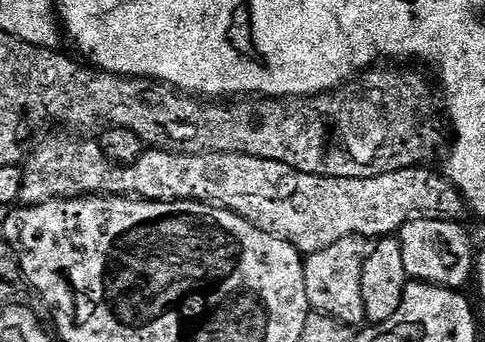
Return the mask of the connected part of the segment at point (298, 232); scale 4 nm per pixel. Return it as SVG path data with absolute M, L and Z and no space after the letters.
M72 135L76 137L48 137L40 146L33 148L27 154L26 160L22 166L24 170L24 186L20 192L20 205L41 205L47 201L56 201L59 197L87 197L89 195L115 195L118 197L133 196L145 201L202 201L210 205L219 205L222 209L228 209L231 213L236 213L242 219L246 219L254 227L266 231L283 241L289 241L302 255L317 253L322 251L322 247L330 247L330 243L338 243L338 239L347 237L367 237L369 239L379 239L399 234L404 224L412 220L424 218L426 220L444 220L453 222L463 222L466 214L466 202L463 194L459 193L454 187L454 183L449 181L443 172L435 173L432 167L417 167L414 169L399 169L393 173L383 173L377 177L359 177L358 179L346 179L345 177L319 177L298 171L294 167L286 167L286 163L274 163L266 159L251 157L245 153L182 153L173 151L171 148L154 149L149 148L143 157L140 157L133 165L119 165L110 159L102 151L99 140L92 139L87 141L87 136Z

